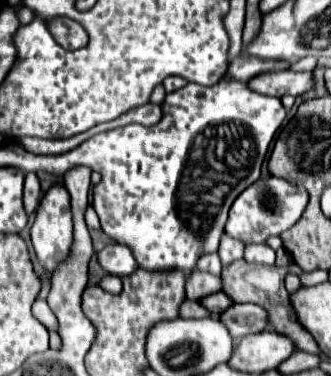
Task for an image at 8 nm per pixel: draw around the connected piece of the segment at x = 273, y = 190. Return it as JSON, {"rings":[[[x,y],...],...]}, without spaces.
{"rings":[[[265,176],[253,182],[247,190],[239,194],[239,198],[233,202],[229,210],[229,220],[225,224],[225,234],[243,242],[243,244],[267,244],[267,238],[283,234],[283,230],[289,230],[299,222],[303,216],[303,210],[309,202],[309,196],[303,188],[287,182],[285,178],[277,176]]]}

